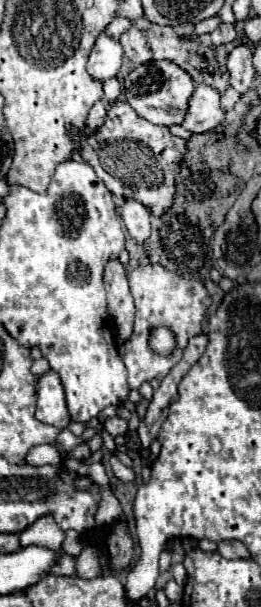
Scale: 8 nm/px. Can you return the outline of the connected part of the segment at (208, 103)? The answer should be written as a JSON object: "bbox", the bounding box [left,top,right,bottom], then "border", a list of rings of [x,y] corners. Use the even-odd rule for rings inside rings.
{"bbox":[183,84,225,134],"border":[[[199,84],[189,100],[189,110],[183,120],[183,128],[201,134],[219,126],[225,118],[225,110],[221,108],[221,92],[211,86]]]}

